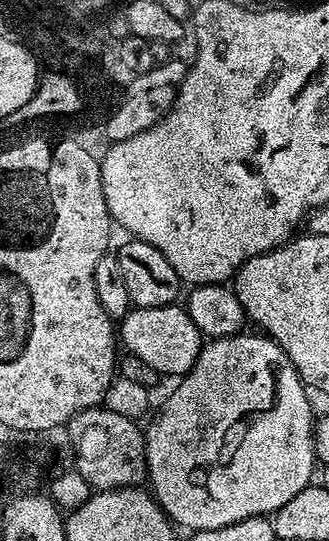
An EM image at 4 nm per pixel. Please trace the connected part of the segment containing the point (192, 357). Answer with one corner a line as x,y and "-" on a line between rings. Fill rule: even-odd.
179,303
148,309
132,308
118,322
117,337
128,354
149,363
149,367
156,369
159,374
167,376
168,373
174,379
182,378
193,367
193,363
197,363
197,355
205,344
203,334
193,323
186,308

